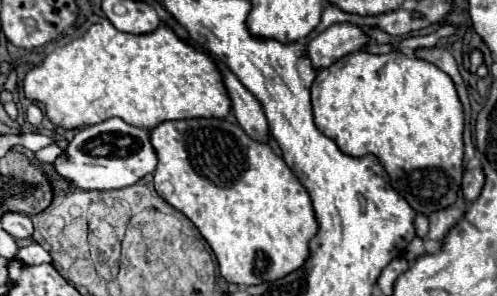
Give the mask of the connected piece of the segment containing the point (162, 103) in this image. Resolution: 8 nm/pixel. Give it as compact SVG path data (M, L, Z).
M109 19L91 25L83 35L47 51L43 63L29 69L23 79L25 97L43 103L47 117L61 129L77 129L103 123L109 117L119 117L129 125L153 129L165 121L195 119L195 117L225 117L231 109L223 77L213 59L183 43L169 27L161 25L147 35L131 35L115 29Z

